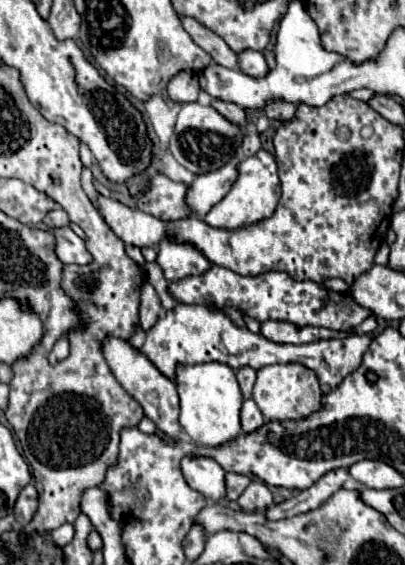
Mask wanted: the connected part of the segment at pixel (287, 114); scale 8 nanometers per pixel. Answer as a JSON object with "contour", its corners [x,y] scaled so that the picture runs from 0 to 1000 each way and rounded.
{"contour":[[[662,179],[662,186],[652,186],[652,200],[657,207],[667,211],[681,211],[681,214],[711,214],[721,211],[731,189],[726,182],[706,182],[706,179]]]}

